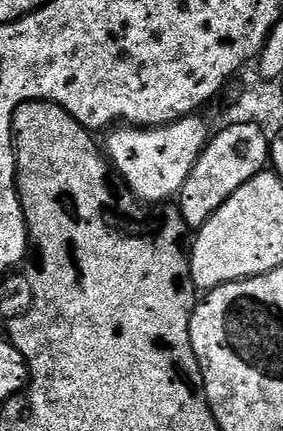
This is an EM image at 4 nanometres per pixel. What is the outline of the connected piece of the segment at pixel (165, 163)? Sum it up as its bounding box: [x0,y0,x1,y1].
[105,113,213,205]

